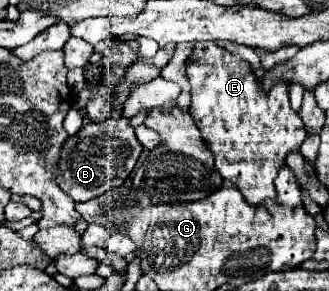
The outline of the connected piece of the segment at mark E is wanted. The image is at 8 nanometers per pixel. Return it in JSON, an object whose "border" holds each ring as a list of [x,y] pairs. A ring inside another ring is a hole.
{"border":[[[198,43],[198,45],[194,45],[190,57],[194,59],[186,67],[190,85],[192,85],[190,115],[194,117],[194,123],[200,129],[202,139],[206,141],[208,149],[214,155],[214,165],[218,169],[218,173],[226,181],[232,181],[240,189],[244,199],[252,201],[252,205],[262,203],[266,199],[274,199],[276,197],[274,179],[278,175],[280,165],[284,163],[284,157],[290,151],[300,149],[300,145],[306,137],[306,129],[304,129],[300,115],[290,107],[286,81],[280,81],[270,91],[264,91],[262,81],[254,75],[250,63],[242,61],[242,59],[234,59],[234,55],[220,45]]]}

